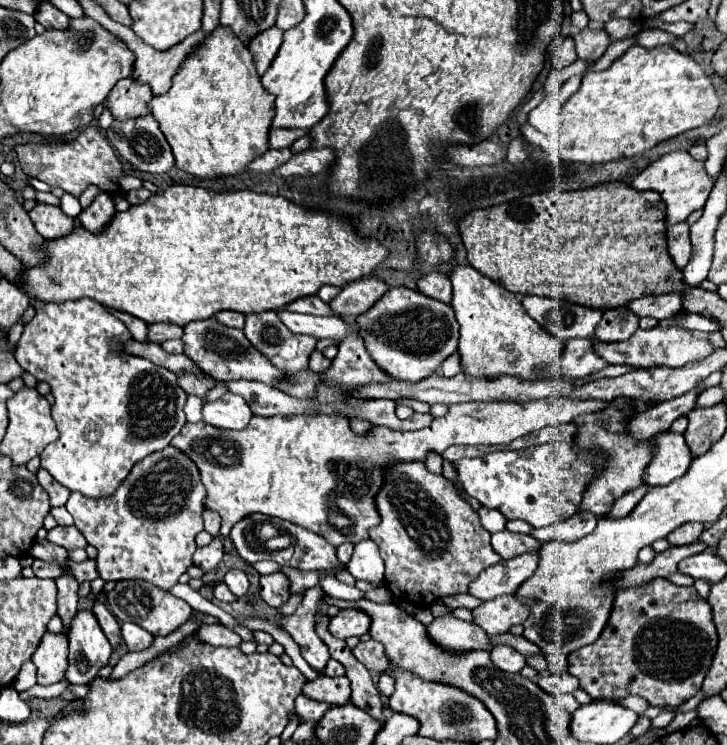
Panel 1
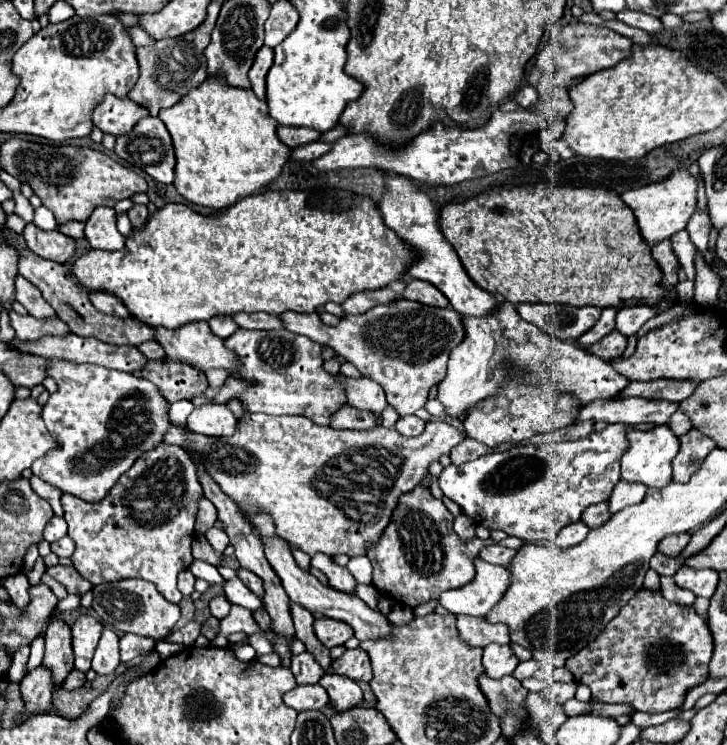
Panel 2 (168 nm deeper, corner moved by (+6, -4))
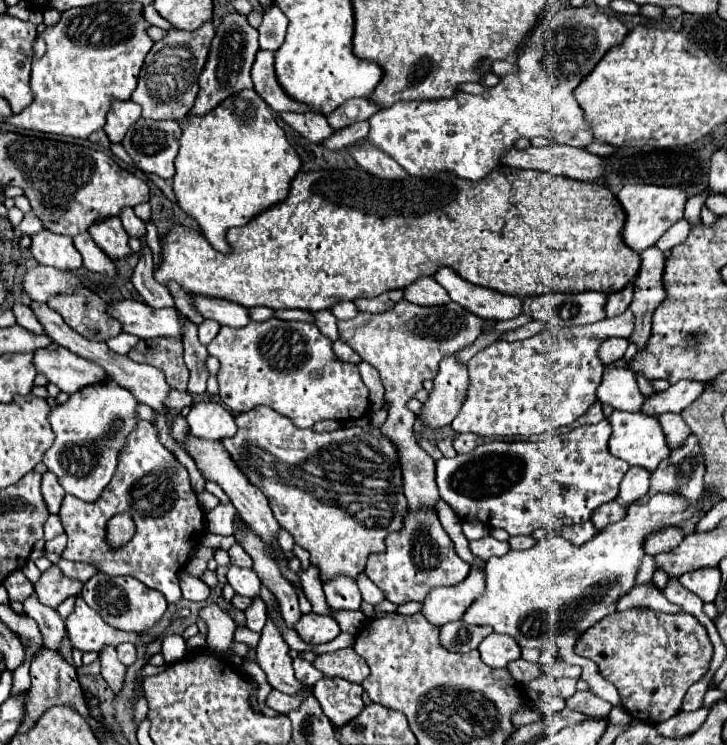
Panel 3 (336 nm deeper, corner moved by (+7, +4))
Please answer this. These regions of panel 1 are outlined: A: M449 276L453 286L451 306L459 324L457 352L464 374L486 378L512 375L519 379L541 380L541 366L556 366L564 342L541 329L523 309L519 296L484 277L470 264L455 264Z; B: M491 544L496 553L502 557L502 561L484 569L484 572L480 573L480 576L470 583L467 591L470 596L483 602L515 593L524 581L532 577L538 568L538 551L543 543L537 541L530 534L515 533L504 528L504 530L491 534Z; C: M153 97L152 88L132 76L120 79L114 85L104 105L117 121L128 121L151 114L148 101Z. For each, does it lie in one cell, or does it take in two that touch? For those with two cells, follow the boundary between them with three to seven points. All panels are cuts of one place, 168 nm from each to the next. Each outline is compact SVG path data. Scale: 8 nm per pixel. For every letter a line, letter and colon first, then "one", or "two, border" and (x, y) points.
A: one
B: two, border (537, 553), (533, 551), (523, 552), (510, 559), (502, 560)
C: one

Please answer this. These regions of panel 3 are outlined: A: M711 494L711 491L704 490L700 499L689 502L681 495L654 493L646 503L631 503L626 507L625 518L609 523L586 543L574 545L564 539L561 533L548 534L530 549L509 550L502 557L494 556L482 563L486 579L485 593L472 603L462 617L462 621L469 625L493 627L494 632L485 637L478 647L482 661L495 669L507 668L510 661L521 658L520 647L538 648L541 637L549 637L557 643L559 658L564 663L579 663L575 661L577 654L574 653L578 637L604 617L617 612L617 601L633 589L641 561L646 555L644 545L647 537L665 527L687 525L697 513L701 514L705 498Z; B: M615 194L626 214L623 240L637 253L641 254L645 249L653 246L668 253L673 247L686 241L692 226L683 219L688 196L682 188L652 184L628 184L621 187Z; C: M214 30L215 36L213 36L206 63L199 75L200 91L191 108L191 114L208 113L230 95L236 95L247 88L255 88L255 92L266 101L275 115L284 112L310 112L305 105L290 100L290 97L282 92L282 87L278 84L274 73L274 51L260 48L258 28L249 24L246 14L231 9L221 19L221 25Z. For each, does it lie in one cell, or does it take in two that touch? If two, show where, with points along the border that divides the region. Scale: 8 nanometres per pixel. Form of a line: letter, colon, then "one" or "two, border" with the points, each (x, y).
A: two, border (494, 632), (508, 634), (520, 646)
B: two, border (682, 219), (677, 220), (654, 243), (655, 245)
C: two, border (259, 47), (250, 69), (251, 82), (254, 87)

